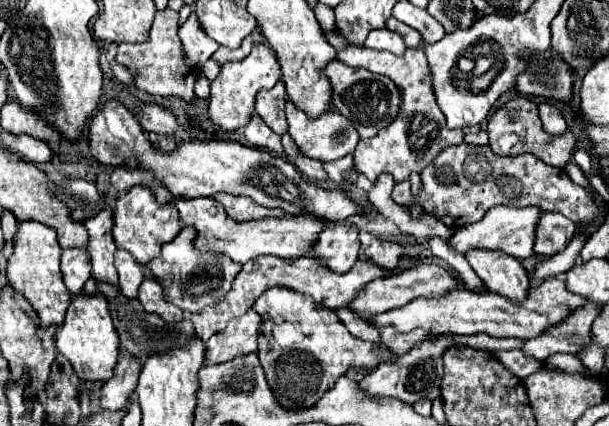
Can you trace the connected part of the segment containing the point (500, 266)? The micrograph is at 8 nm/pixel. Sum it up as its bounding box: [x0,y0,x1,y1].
[465,248,527,300]

